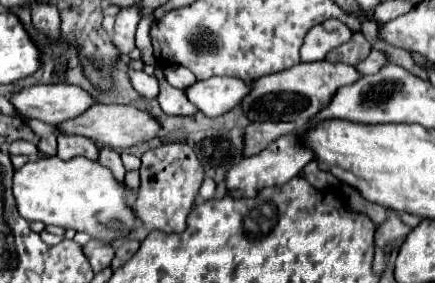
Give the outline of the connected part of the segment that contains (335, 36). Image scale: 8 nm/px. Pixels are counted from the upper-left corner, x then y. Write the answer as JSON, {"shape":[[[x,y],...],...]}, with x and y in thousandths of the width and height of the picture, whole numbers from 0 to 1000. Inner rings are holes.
{"shape":[[[747,71],[715,99],[692,163],[692,219],[747,212],[747,198],[807,134],[807,106],[784,71]]]}

